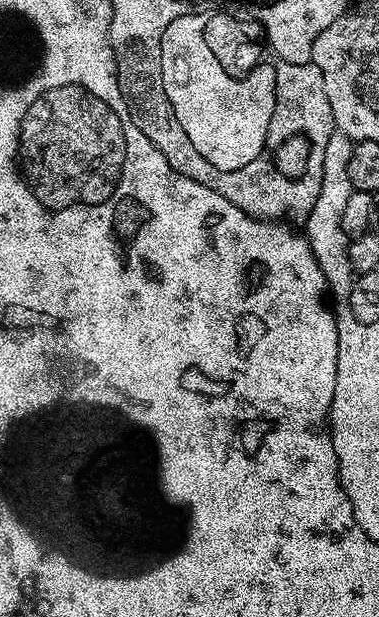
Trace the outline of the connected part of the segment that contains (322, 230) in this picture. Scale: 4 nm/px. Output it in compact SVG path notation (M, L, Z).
M331 133L328 147L324 147L324 169L320 183L320 195L316 195L316 203L304 222L304 236L312 247L312 255L316 255L316 263L324 273L329 292L338 301L345 302L352 284L352 270L348 259L348 247L351 238L346 236L340 223L344 216L344 206L348 204L348 195L352 192L348 179L348 163L352 160L355 142L349 141L342 133Z

